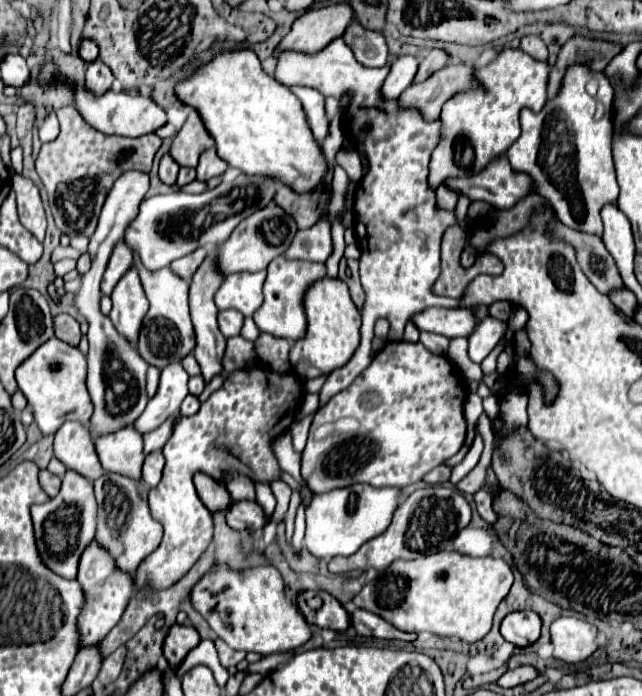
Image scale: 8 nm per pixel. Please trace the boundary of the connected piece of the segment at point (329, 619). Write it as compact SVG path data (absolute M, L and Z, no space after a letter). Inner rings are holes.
M319 590L319 592L301 592L297 598L297 606L303 610L303 616L309 624L319 626L319 628L331 628L331 630L339 630L345 632L349 628L349 612L327 592ZM319 596L323 600L323 606L319 610L313 610L309 606L309 600Z

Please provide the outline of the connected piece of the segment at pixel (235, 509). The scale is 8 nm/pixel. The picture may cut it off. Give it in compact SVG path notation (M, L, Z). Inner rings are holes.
M233 502L227 510L227 524L239 532L263 530L269 518L257 502Z

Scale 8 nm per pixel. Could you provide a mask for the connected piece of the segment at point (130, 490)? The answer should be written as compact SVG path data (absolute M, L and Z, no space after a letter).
M105 472L101 478L93 482L93 486L95 486L95 500L99 504L95 536L111 552L111 556L117 562L117 568L133 574L141 564L141 560L147 554L151 554L163 538L163 528L157 526L157 522L149 514L147 488L141 480L125 478L113 472Z

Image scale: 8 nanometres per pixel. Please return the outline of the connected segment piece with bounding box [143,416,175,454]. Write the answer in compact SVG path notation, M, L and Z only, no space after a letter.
M173 416L169 420L165 420L161 426L157 426L157 430L151 430L149 434L143 434L143 452L151 454L153 450L161 450L165 446L165 442L169 440L171 432L173 432Z

